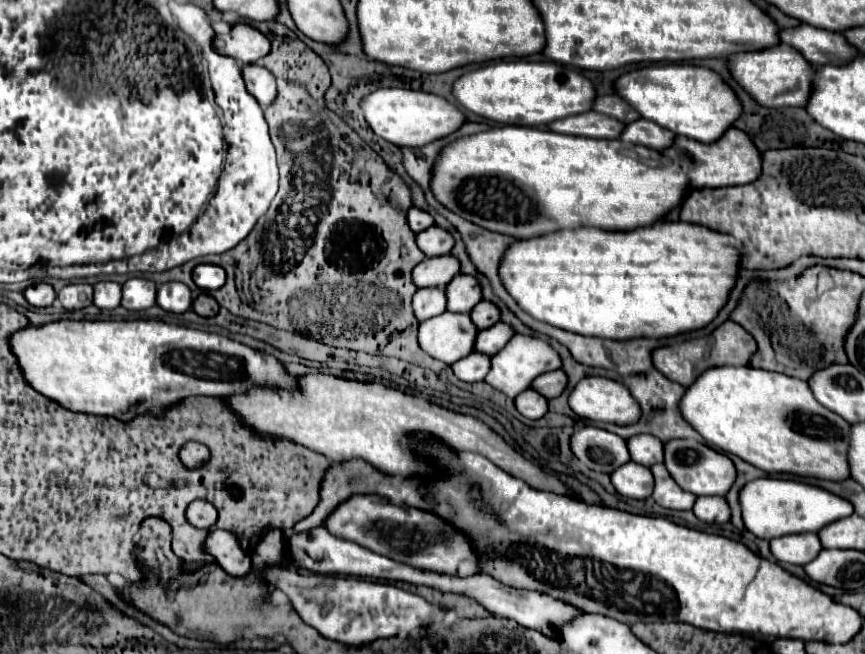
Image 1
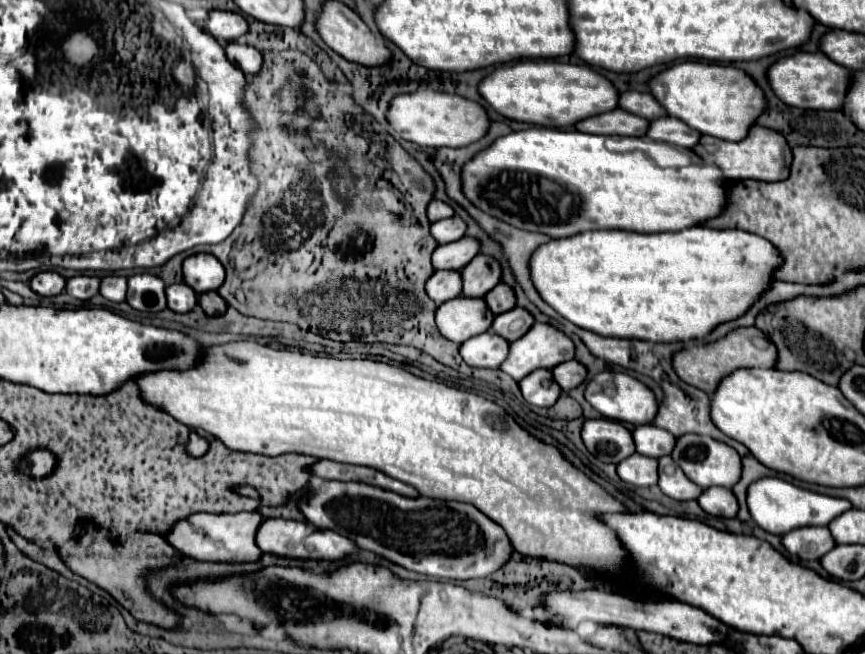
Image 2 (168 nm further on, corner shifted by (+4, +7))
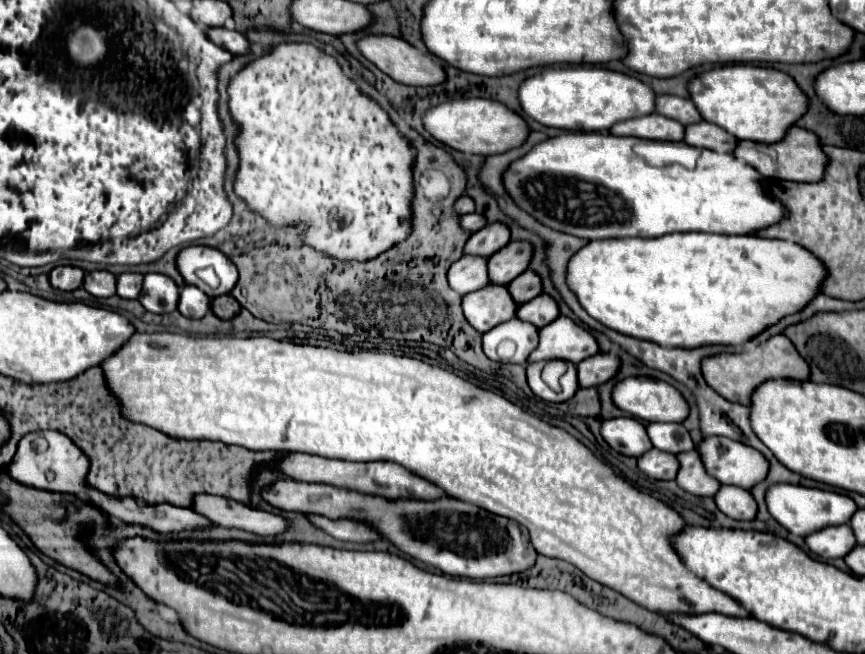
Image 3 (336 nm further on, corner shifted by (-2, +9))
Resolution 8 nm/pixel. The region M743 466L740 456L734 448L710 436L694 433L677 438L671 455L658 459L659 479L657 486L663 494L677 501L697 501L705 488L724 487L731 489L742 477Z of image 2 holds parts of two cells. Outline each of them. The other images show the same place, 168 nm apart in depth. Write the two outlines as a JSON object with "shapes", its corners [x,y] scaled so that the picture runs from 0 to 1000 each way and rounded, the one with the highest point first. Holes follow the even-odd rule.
{"shapes":[[[[795,662],[786,667],[783,670],[779,688],[776,690],[776,700],[782,711],[788,716],[798,735],[812,743],[812,748],[822,745],[845,748],[858,729],[859,713],[853,691],[839,677],[821,670],[820,665]]],[[[776,696],[761,702],[761,725],[760,743],[763,745],[766,755],[778,765],[806,766],[808,757],[812,757],[812,743],[798,735],[788,716],[778,706]]]]}

